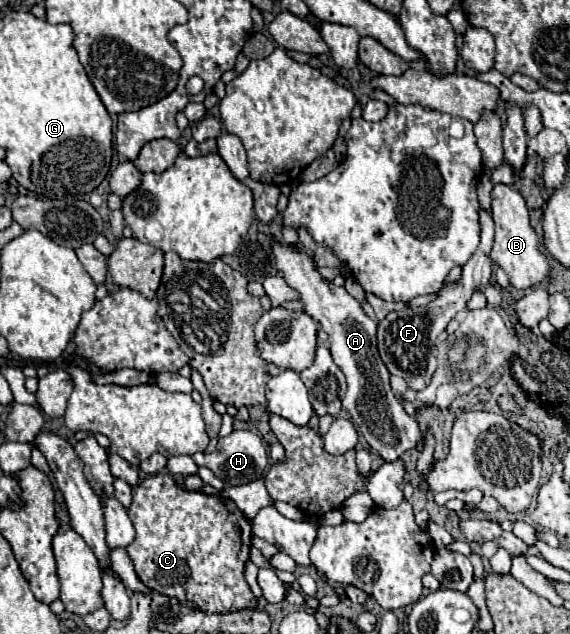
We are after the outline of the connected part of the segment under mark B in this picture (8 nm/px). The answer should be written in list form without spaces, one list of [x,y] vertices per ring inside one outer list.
[[[494,185],[492,189],[492,217],[496,223],[496,237],[492,247],[492,261],[498,263],[508,275],[510,283],[516,289],[526,289],[532,285],[538,285],[548,275],[548,259],[538,249],[538,235],[530,227],[528,221],[528,209],[522,195],[510,187],[510,185]]]

